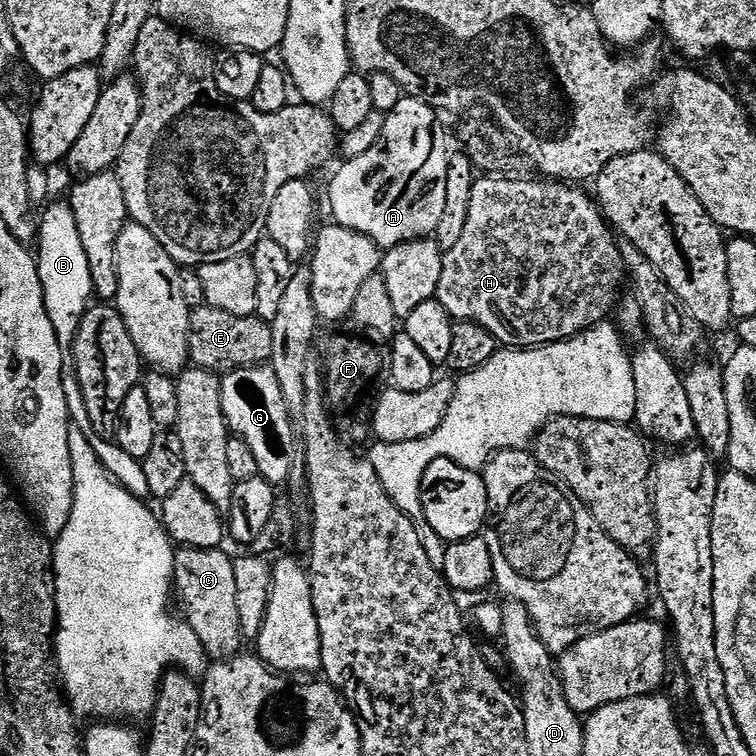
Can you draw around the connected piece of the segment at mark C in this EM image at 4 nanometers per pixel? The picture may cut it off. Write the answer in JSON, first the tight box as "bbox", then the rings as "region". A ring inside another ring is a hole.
{"bbox":[174,547,245,662],"region":[[[181,547],[176,552],[176,575],[174,588],[177,593],[184,595],[184,604],[188,607],[186,622],[198,634],[198,642],[202,642],[204,653],[209,661],[219,662],[231,660],[233,656],[241,655],[240,644],[245,643],[244,635],[238,622],[238,594],[234,583],[234,560],[224,553],[223,547],[218,548],[185,548]]]}

